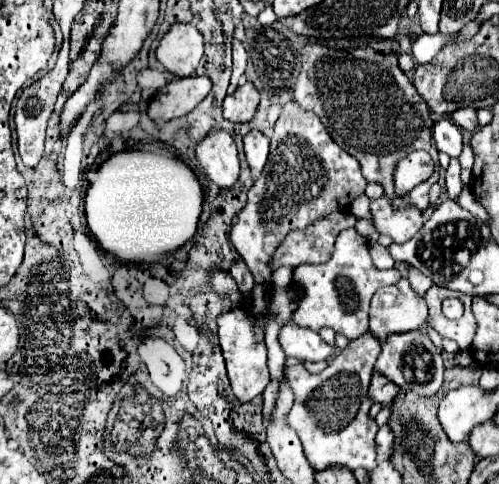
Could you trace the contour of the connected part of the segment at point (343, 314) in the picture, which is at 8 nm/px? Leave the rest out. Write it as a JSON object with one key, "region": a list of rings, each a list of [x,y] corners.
{"region":[[[347,228],[339,234],[335,252],[325,264],[303,264],[295,268],[293,282],[301,292],[301,304],[293,313],[292,321],[311,330],[323,326],[343,332],[349,340],[369,330],[369,300],[381,286],[391,286],[401,280],[399,270],[379,270],[369,254],[367,240],[355,230]]]}

